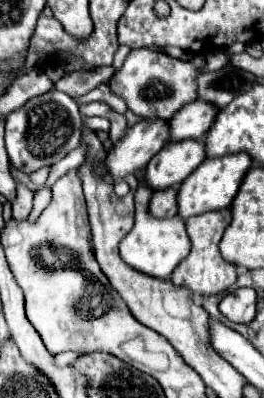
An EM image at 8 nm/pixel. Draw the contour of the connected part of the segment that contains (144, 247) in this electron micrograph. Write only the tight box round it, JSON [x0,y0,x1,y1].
[120,173,190,279]

